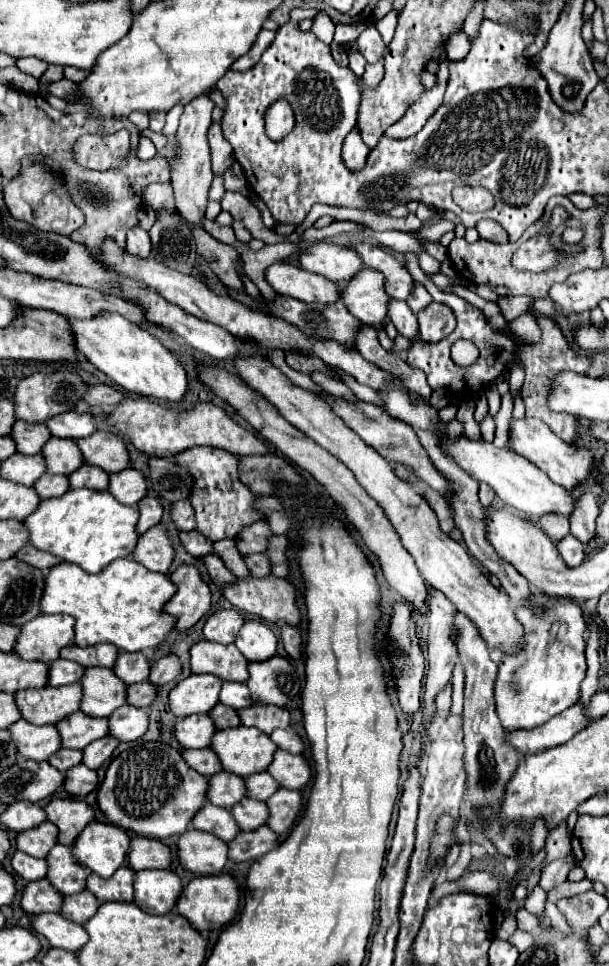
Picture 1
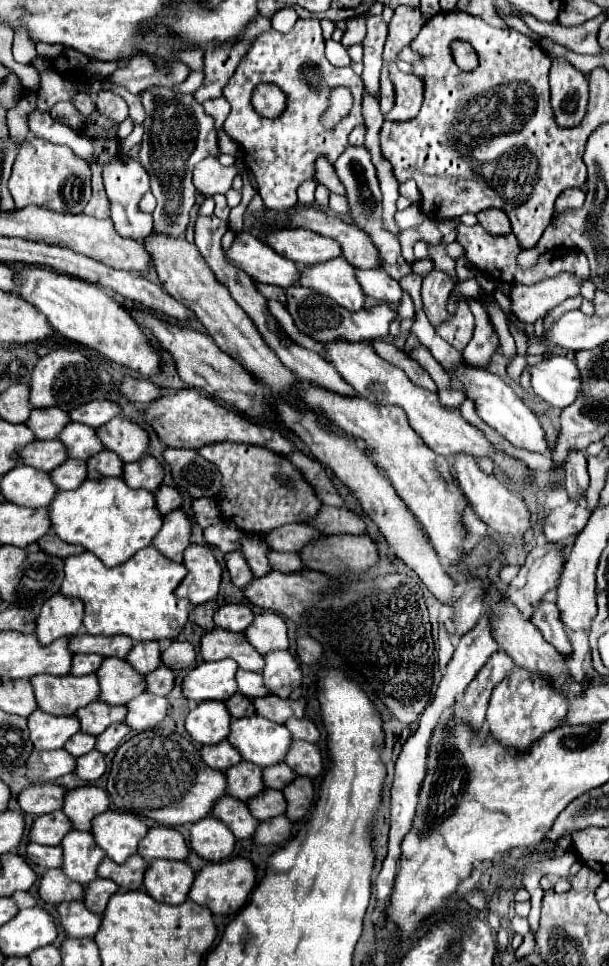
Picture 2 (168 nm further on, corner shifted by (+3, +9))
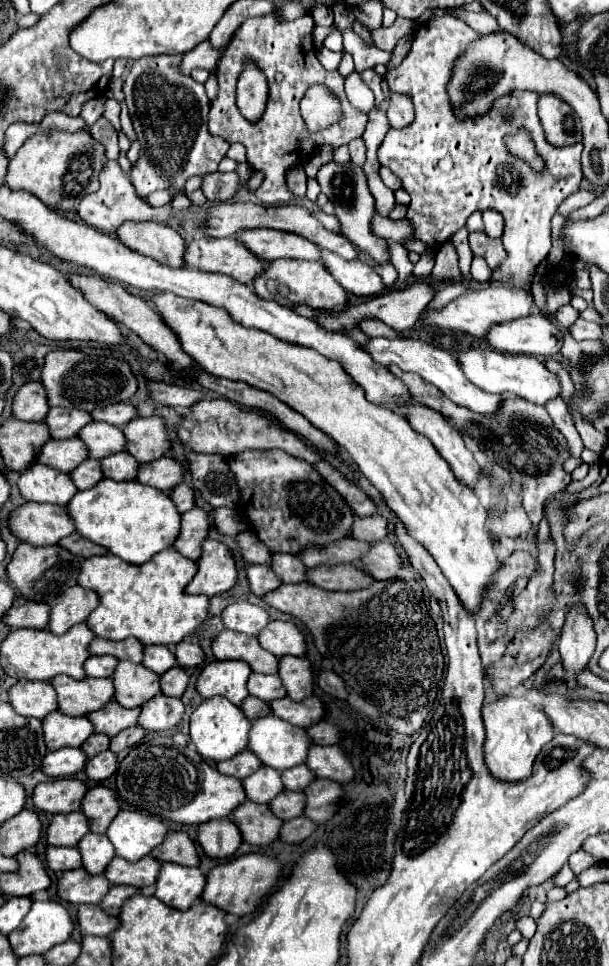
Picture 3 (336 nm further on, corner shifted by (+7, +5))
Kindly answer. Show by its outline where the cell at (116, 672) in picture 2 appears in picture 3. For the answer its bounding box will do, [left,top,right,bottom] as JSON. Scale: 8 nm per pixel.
[111,660,159,708]

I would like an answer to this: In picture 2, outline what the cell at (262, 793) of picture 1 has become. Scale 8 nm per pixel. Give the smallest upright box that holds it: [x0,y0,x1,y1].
[263,762,297,790]

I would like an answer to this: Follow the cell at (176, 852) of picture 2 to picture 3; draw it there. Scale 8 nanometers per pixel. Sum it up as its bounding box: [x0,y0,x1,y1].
[153,832,199,866]

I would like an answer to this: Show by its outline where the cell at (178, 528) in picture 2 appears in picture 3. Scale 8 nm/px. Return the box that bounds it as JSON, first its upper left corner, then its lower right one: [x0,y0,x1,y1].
[175,508,209,560]

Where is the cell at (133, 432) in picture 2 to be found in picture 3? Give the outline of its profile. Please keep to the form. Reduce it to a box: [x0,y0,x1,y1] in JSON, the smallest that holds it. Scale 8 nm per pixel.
[123,416,171,462]

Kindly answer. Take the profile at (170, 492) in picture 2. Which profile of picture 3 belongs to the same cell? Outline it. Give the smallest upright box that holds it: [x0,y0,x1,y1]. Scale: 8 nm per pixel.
[169,482,193,514]

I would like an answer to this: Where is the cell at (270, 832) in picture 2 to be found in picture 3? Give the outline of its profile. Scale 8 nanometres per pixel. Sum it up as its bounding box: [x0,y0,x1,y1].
[279,816,317,844]

